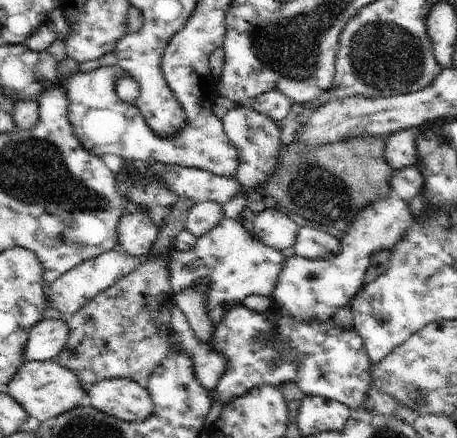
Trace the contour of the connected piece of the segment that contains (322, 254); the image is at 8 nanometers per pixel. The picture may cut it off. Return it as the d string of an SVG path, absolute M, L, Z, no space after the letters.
M312 227L299 228L292 247L296 255L307 259L325 259L342 250L341 242L332 233Z

